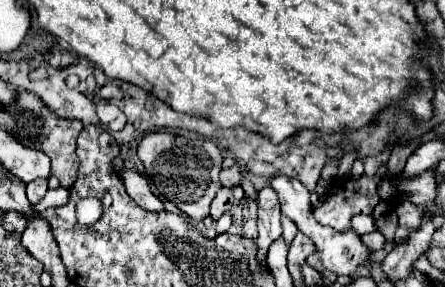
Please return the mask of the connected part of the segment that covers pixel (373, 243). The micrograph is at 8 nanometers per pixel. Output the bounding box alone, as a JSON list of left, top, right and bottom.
[360,231,385,251]

